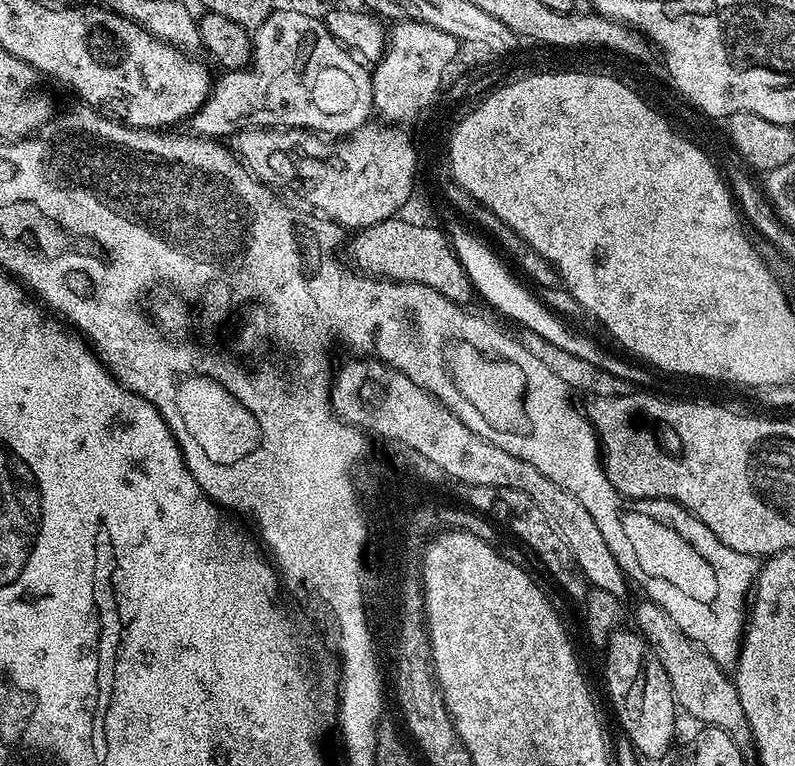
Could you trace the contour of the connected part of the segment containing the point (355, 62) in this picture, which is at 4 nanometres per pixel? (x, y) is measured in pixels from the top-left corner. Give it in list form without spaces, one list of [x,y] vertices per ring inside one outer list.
[[[293,6],[287,8],[277,7],[269,14],[264,22],[258,25],[251,33],[252,38],[252,62],[246,68],[237,68],[228,70],[223,73],[224,77],[217,79],[213,83],[212,90],[208,94],[208,101],[190,118],[191,131],[197,136],[207,136],[209,138],[230,138],[236,132],[243,128],[307,128],[310,132],[318,132],[329,138],[344,138],[353,132],[357,132],[362,125],[369,123],[373,115],[372,106],[372,77],[367,68],[349,49],[343,48],[342,45],[330,34],[330,30],[324,25],[323,19],[319,15],[311,16],[310,14],[300,13]]]

